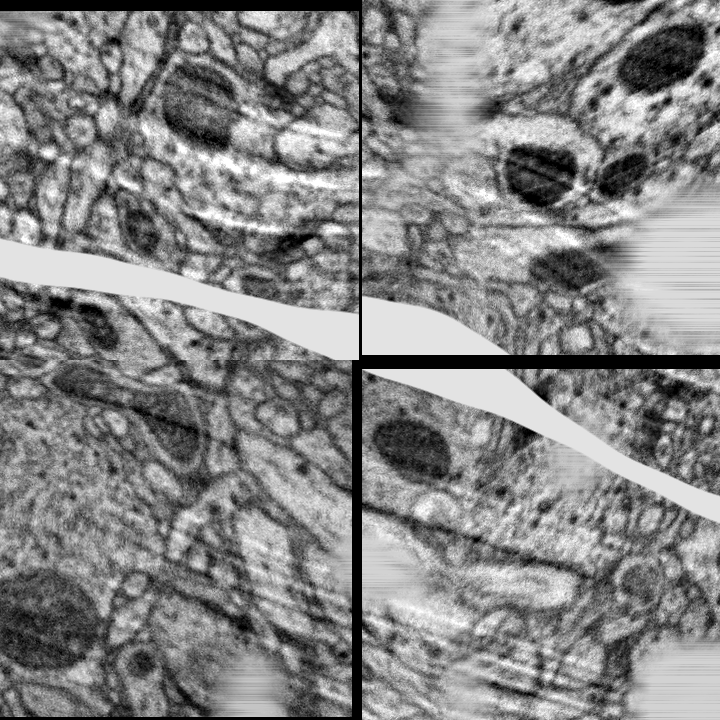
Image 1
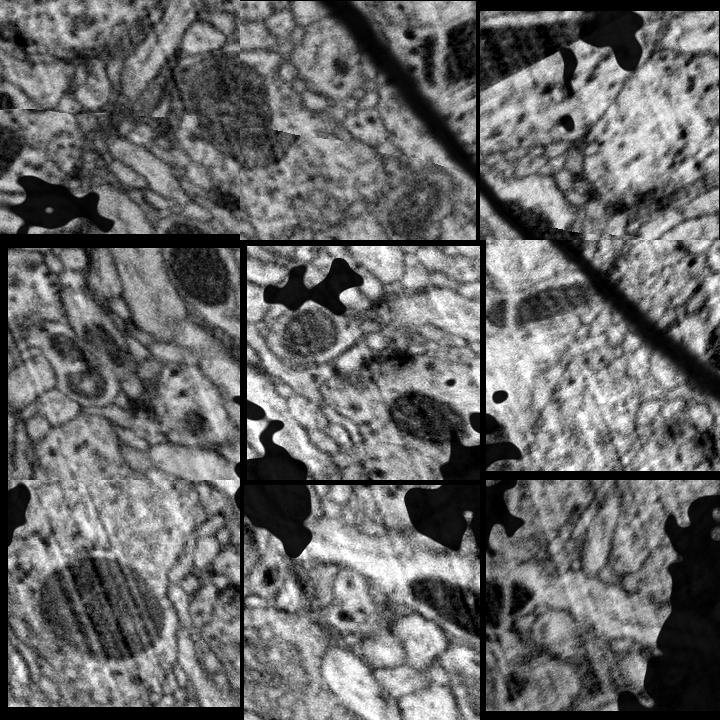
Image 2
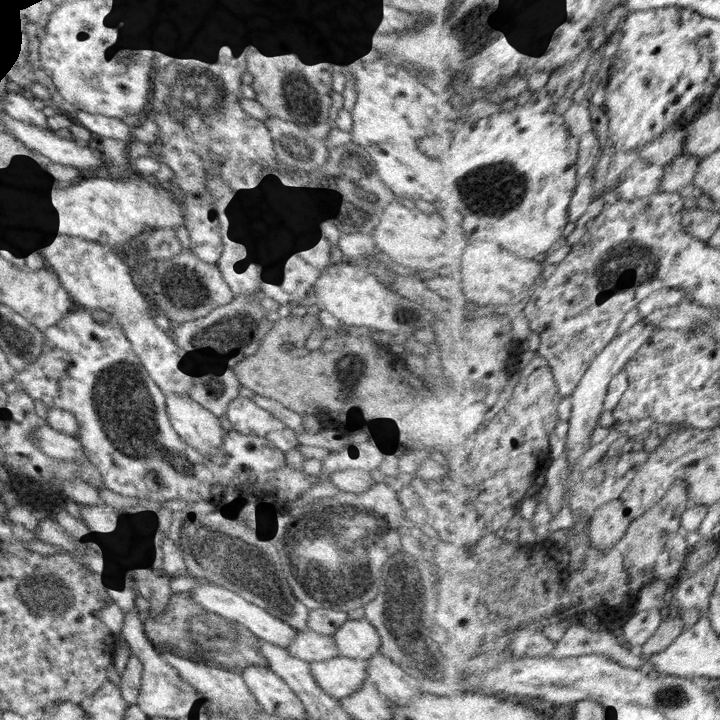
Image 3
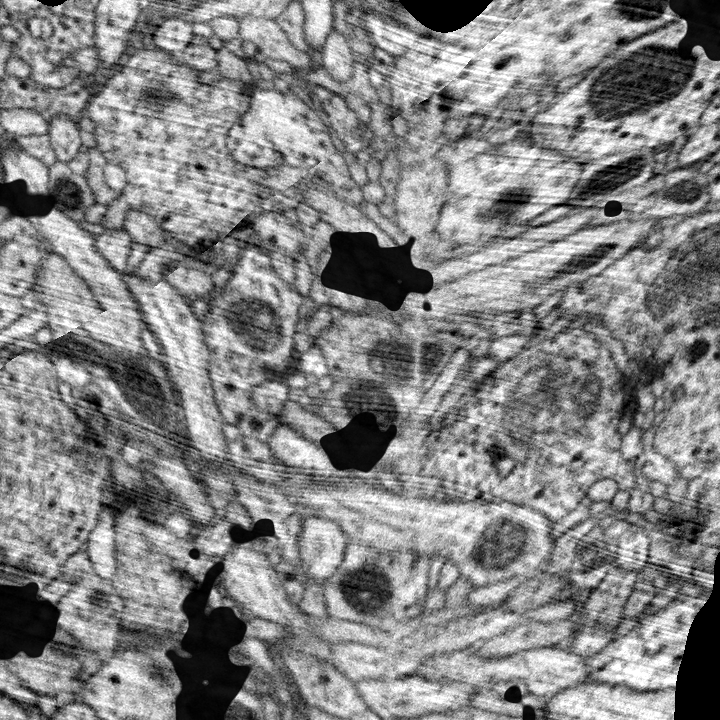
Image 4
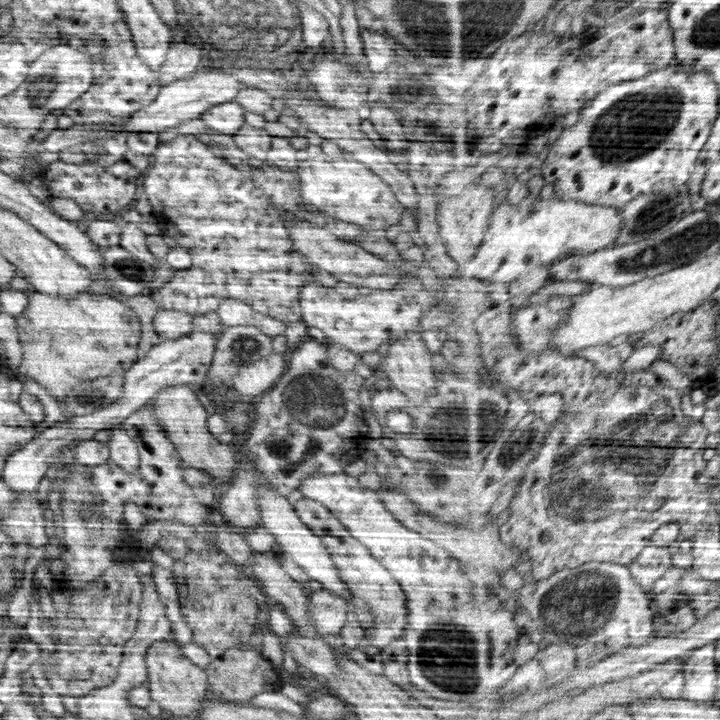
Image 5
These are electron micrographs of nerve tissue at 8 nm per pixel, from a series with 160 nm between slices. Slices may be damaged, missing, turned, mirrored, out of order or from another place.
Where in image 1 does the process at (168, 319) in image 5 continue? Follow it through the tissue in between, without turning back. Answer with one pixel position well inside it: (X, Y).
(196, 270)

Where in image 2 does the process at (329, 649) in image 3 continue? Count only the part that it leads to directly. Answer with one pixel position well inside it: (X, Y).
(399, 682)

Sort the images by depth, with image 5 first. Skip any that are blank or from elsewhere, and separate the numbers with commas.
5, 4, 1, 2, 3

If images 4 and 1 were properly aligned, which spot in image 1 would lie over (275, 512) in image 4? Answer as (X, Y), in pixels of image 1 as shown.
(304, 543)

